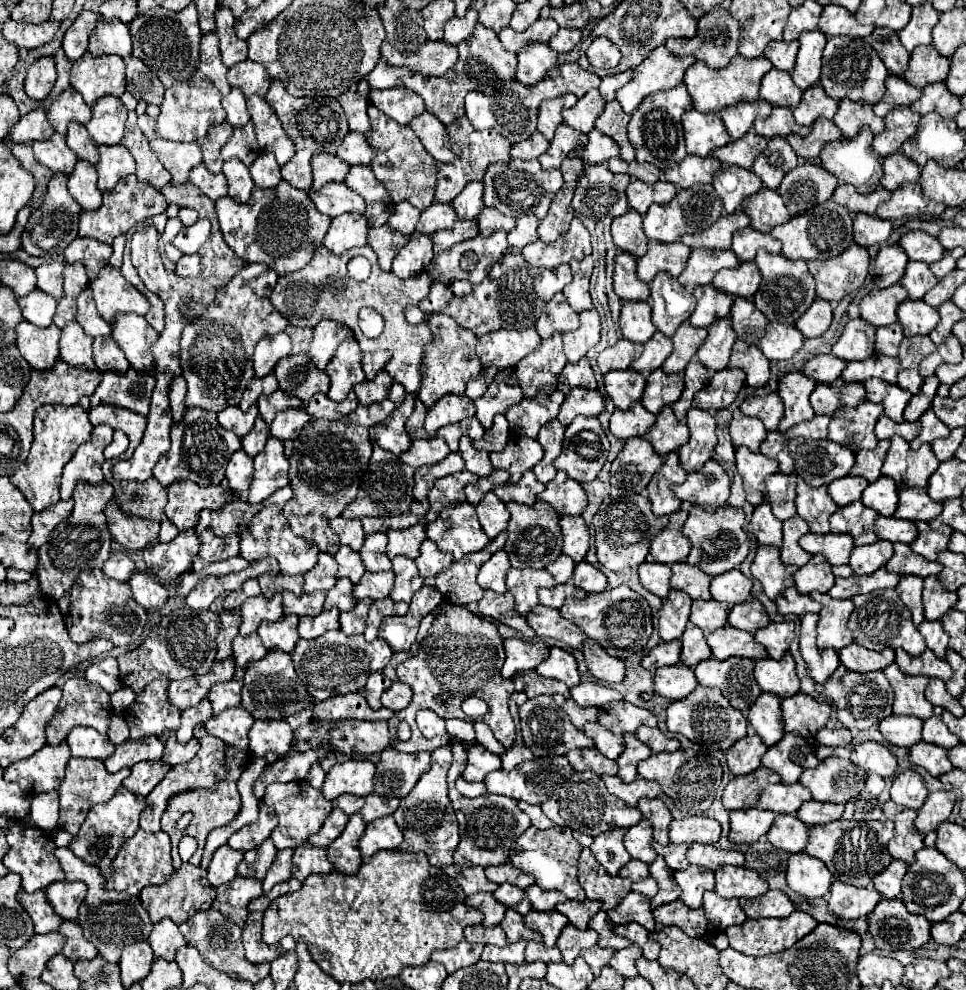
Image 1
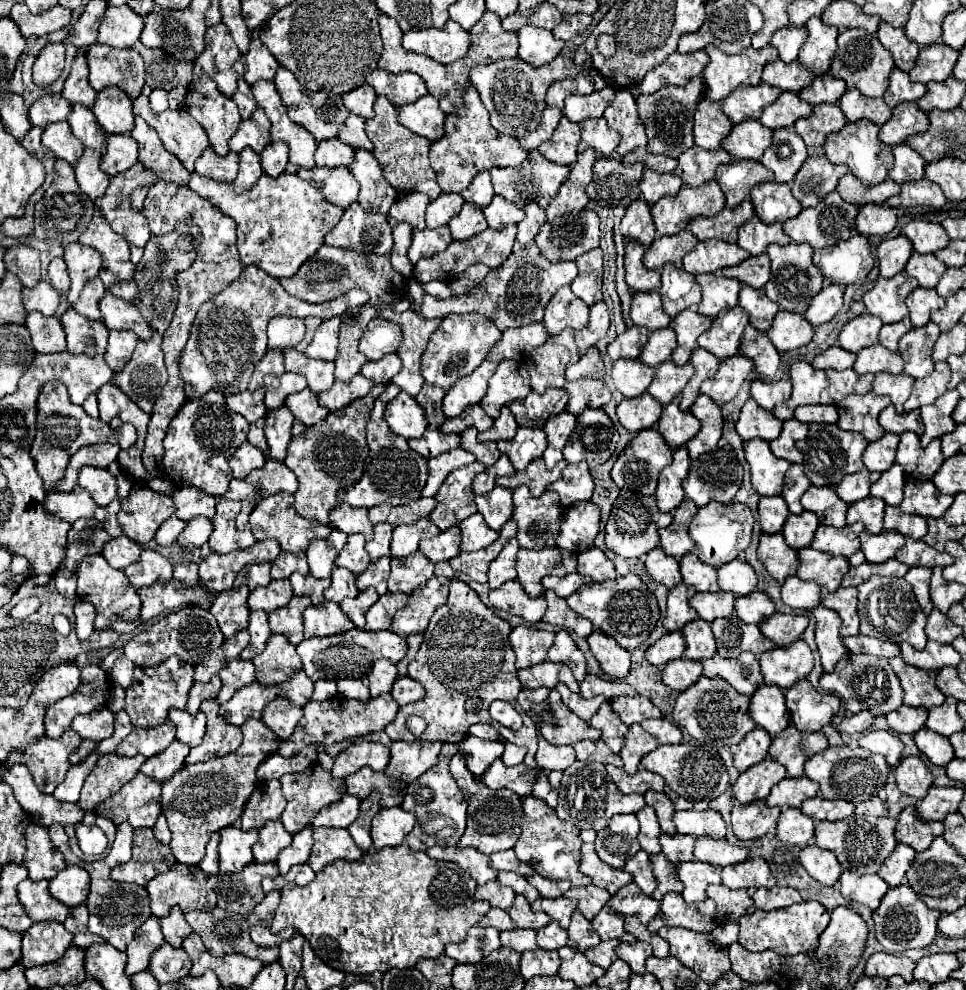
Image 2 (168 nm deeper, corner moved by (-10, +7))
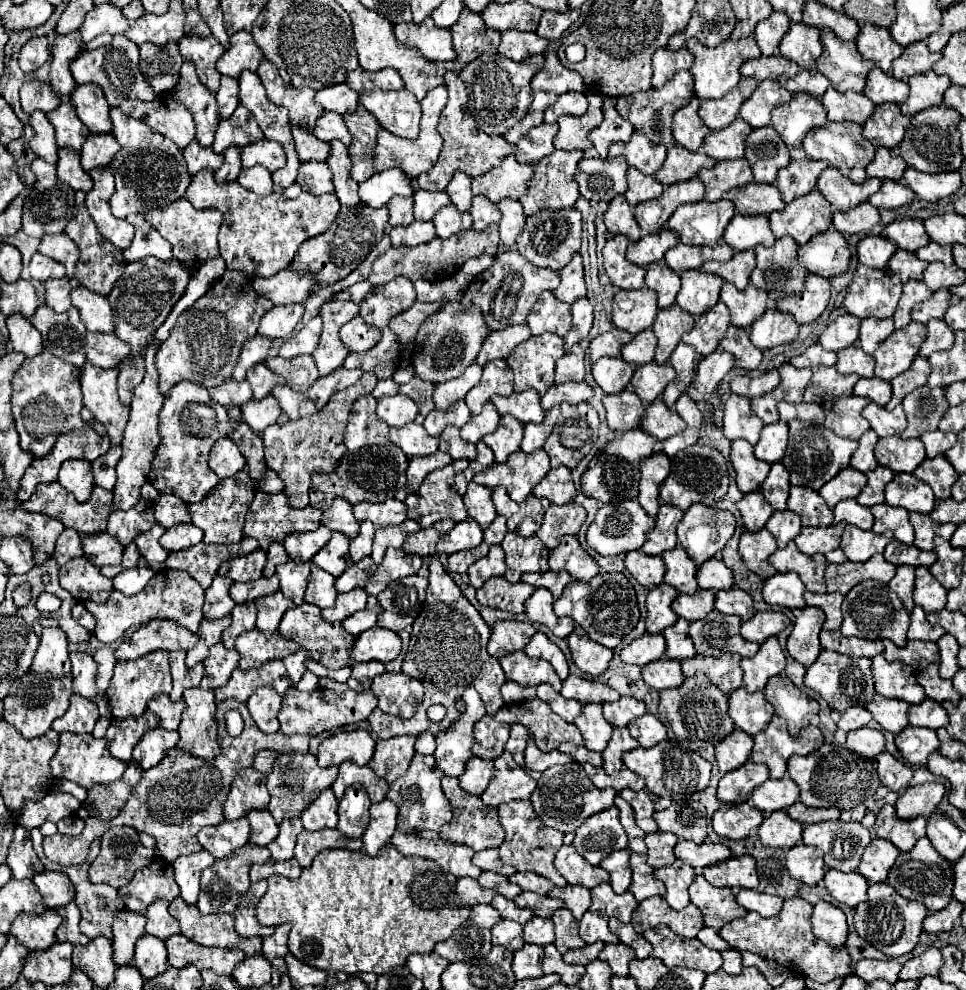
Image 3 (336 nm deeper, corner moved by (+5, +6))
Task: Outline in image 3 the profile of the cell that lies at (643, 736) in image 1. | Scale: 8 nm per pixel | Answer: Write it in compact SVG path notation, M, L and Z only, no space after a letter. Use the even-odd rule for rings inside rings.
M645 713L641 715L639 719L635 719L633 723L627 725L629 733L633 739L637 739L637 743L645 749L661 743L665 737L667 737L667 729L665 725L651 713Z

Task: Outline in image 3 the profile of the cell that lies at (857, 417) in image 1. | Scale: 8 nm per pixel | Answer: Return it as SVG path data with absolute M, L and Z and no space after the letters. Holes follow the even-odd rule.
M837 397L833 401L823 403L823 411L827 415L825 427L833 433L847 439L861 439L865 431L869 431L869 421L861 415L863 407L869 403L865 397Z

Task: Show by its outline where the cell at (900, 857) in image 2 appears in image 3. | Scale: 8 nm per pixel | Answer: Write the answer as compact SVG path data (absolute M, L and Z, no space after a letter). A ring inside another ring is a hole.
M873 837L871 843L865 847L865 853L861 857L857 871L869 883L881 883L887 879L887 873L893 867L897 855L899 855L899 849L891 841Z

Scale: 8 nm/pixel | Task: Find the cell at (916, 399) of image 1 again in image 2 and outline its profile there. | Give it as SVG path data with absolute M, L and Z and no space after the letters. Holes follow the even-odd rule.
M938 362L930 376L914 382L912 396L906 400L904 410L912 412L926 404L932 404L940 394L946 392L948 382L950 382L950 366L946 362Z

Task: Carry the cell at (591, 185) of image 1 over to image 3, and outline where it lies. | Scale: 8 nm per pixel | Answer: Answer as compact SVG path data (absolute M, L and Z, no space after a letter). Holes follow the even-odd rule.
M581 159L575 181L579 193L589 201L609 203L613 197L627 191L627 161L615 159Z

